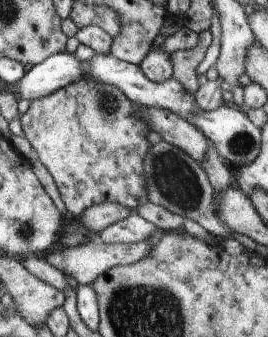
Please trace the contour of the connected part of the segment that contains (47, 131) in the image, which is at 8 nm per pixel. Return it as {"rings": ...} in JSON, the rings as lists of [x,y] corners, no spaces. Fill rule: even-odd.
{"rings":[[[78,80],[43,98],[30,101],[28,110],[19,117],[24,138],[54,181],[70,218],[77,219],[84,210],[100,202],[118,202],[135,212],[138,206],[148,201],[142,158],[150,150],[151,145],[146,140],[149,132],[148,126],[140,118],[136,120],[134,112],[136,105],[120,90],[89,80]]]}

